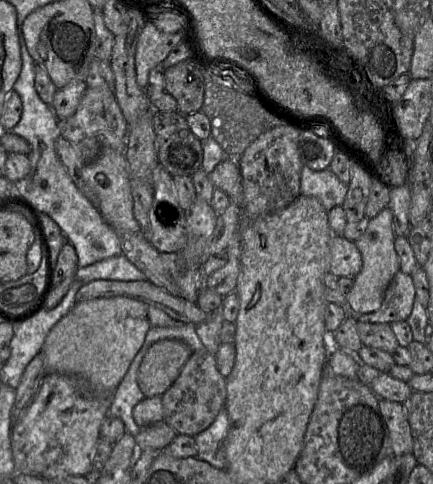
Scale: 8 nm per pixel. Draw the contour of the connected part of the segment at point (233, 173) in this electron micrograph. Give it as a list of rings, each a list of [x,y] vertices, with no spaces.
[[[225,156],[215,169],[208,173],[208,177],[216,188],[229,196],[230,203],[236,203],[243,212],[244,190],[238,161]]]

